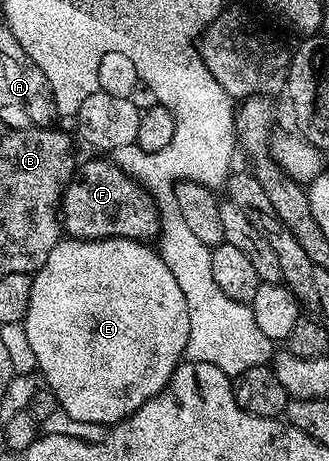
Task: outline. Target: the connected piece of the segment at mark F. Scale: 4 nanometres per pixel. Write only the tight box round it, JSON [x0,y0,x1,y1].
[61,159,161,242]

